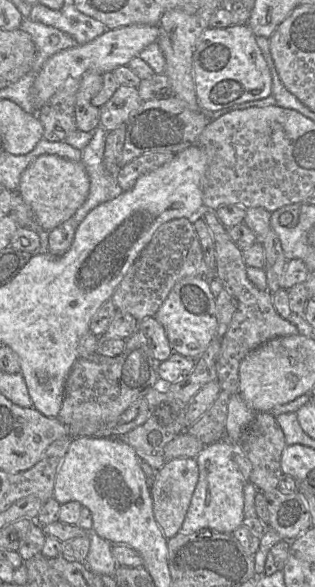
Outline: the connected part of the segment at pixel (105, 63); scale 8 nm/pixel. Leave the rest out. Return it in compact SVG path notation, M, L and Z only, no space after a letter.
M129 25L107 30L101 36L83 45L76 45L52 55L38 73L34 85L34 107L39 110L69 78L80 79L86 71L100 74L113 72L128 63L148 45L158 41L160 28L155 25Z

